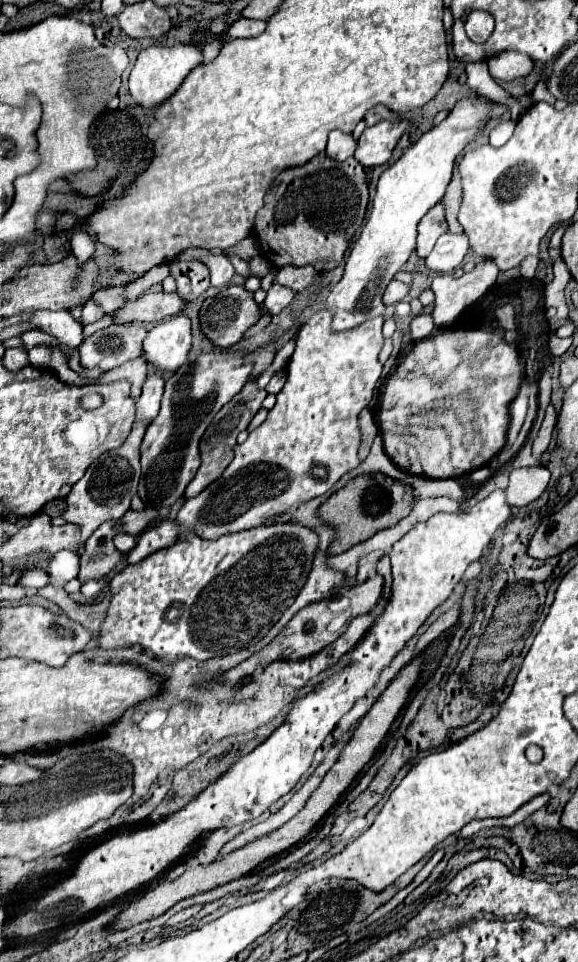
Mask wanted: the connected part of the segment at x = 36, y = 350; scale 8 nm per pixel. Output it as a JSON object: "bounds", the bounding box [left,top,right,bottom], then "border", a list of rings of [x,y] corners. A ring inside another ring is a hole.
{"bounds":[29,345,51,367],"border":[[[41,345],[41,347],[33,347],[29,349],[29,361],[33,367],[47,367],[49,361],[51,361],[51,353],[49,353],[49,347],[47,345]]]}

